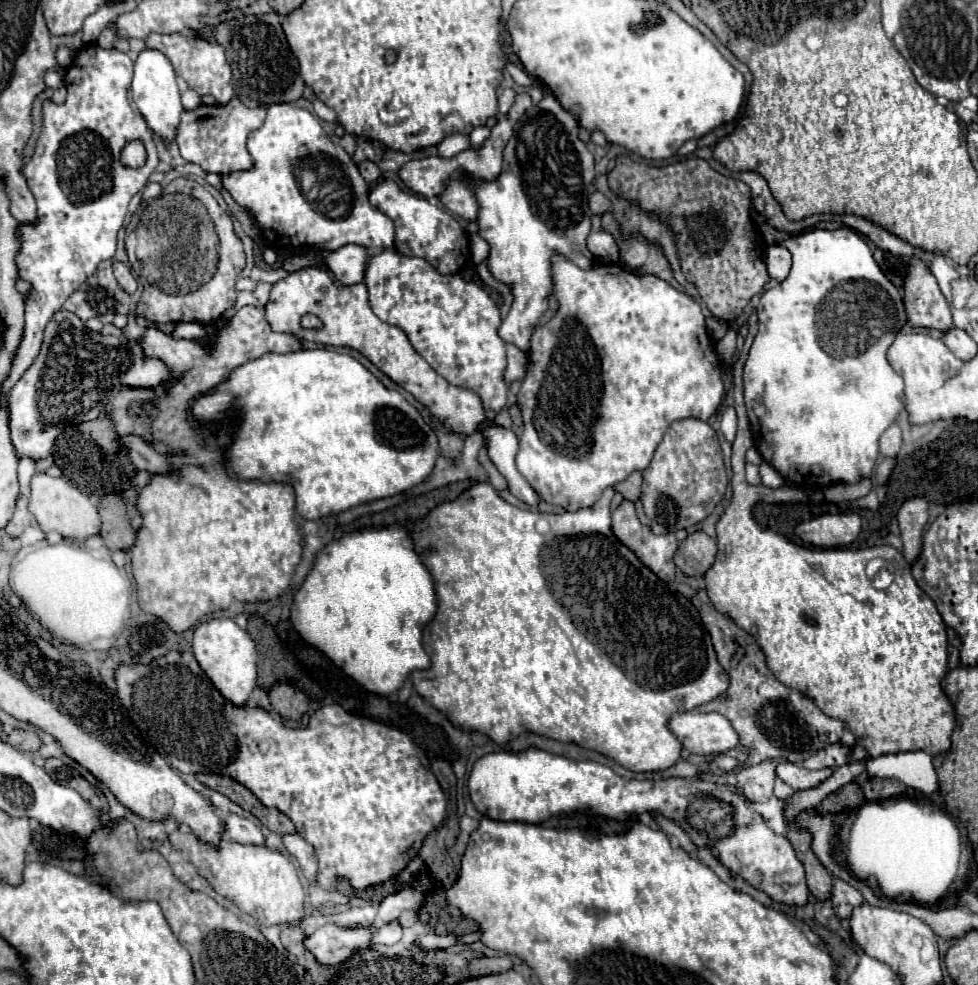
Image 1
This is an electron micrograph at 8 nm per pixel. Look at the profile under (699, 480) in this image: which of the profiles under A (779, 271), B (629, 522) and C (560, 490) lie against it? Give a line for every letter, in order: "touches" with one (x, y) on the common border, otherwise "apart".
A: apart
B: touches (653, 531)
C: touches (666, 431)

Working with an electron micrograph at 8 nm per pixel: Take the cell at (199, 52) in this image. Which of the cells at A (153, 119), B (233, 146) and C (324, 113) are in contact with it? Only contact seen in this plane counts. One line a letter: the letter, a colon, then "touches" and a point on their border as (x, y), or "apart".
A: touches (166, 57)
B: touches (226, 103)
C: apart

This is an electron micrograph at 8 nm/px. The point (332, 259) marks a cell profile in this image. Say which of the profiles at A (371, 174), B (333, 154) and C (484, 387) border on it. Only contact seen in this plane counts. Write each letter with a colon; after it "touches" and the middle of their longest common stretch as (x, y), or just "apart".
A: apart
B: touches (347, 245)
C: touches (366, 267)

